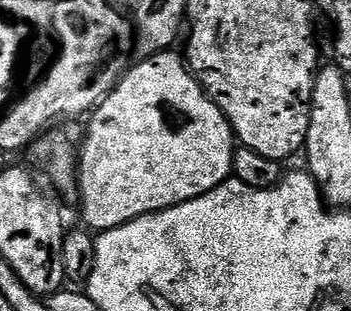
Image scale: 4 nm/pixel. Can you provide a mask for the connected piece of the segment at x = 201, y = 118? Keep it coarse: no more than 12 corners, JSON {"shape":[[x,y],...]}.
{"shape":[[143,56],[89,114],[94,231],[196,199],[236,138],[185,60]]}

